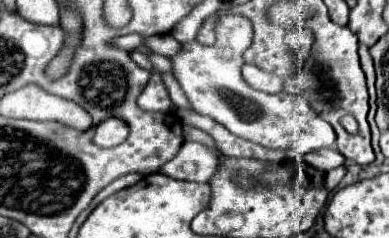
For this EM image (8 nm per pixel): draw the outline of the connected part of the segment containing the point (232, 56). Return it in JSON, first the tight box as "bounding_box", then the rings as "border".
{"bounding_box":[171,16,335,156],"border":[[[223,16],[217,22],[217,44],[183,44],[181,54],[171,58],[175,78],[185,90],[195,112],[213,118],[223,124],[231,134],[245,140],[253,140],[265,148],[291,148],[297,154],[305,156],[319,148],[329,148],[335,142],[335,130],[325,122],[303,96],[293,96],[287,92],[265,94],[251,90],[251,86],[241,76],[243,52],[251,46],[253,28],[251,22],[243,16]]]}

